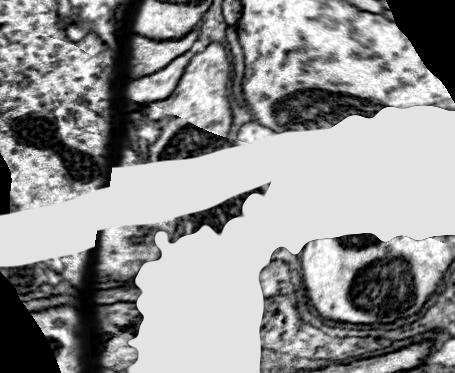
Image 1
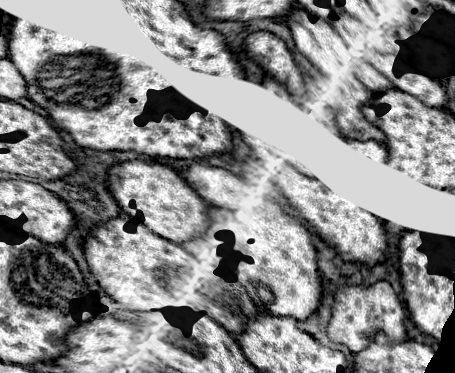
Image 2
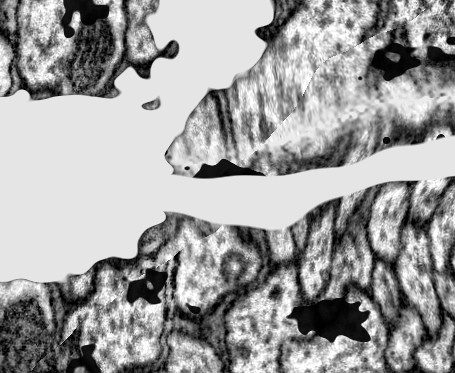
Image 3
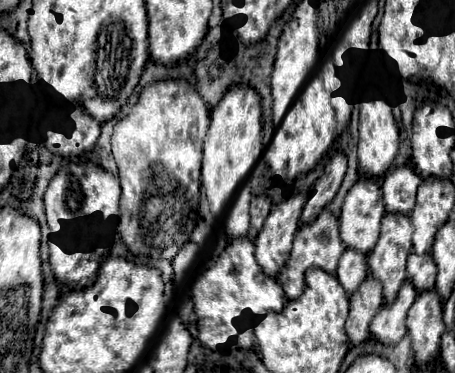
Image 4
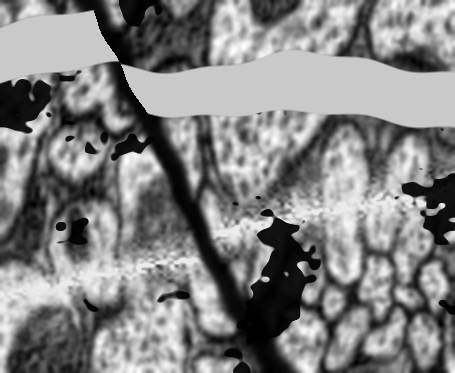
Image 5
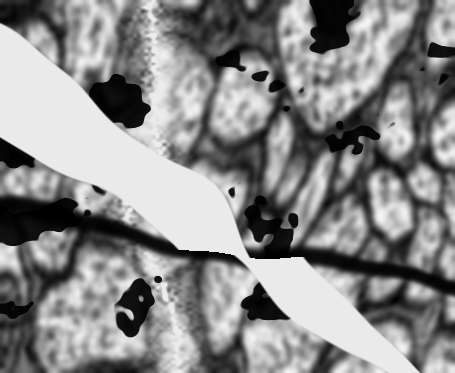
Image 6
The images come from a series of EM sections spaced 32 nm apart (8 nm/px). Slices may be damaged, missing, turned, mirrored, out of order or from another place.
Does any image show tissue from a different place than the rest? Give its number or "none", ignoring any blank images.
1

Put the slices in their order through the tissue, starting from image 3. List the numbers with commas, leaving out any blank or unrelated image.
3, 4, 5, 6, 2

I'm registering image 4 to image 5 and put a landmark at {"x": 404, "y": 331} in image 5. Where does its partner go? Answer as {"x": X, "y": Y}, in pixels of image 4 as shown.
{"x": 408, "y": 313}

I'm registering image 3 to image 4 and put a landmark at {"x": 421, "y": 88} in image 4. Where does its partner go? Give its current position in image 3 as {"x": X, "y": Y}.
{"x": 447, "y": 67}

